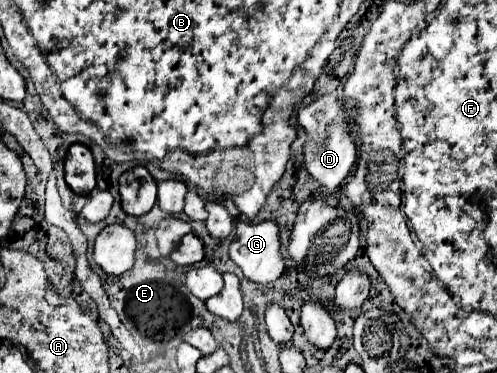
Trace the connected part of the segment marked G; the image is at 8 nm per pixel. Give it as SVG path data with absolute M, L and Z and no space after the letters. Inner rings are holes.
M264 220L258 224L238 222L236 224L236 238L230 244L230 258L242 268L244 276L256 284L268 284L282 276L286 264L280 252L280 230L278 224L272 220Z

